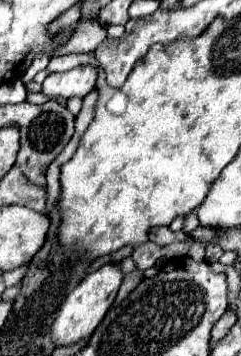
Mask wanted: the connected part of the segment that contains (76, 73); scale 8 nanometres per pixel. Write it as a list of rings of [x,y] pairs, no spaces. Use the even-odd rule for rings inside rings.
[[[89,65],[75,67],[65,73],[51,73],[43,81],[41,93],[47,97],[65,97],[65,99],[85,97],[95,89],[95,81],[97,81],[95,67]]]

